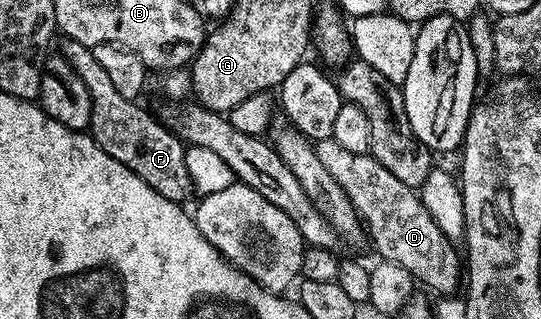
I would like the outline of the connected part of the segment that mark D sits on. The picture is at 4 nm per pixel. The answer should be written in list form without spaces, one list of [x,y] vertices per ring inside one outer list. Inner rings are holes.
[[[332,136],[316,142],[315,148],[319,163],[327,167],[331,179],[335,179],[351,199],[368,240],[373,240],[377,248],[376,256],[383,261],[410,266],[416,280],[441,293],[437,295],[456,294],[463,277],[463,261],[458,246],[439,231],[439,223],[431,219],[418,190],[407,183],[399,183],[399,179],[395,179],[395,175],[391,175],[391,171],[387,171],[387,167],[369,153],[343,151]]]

